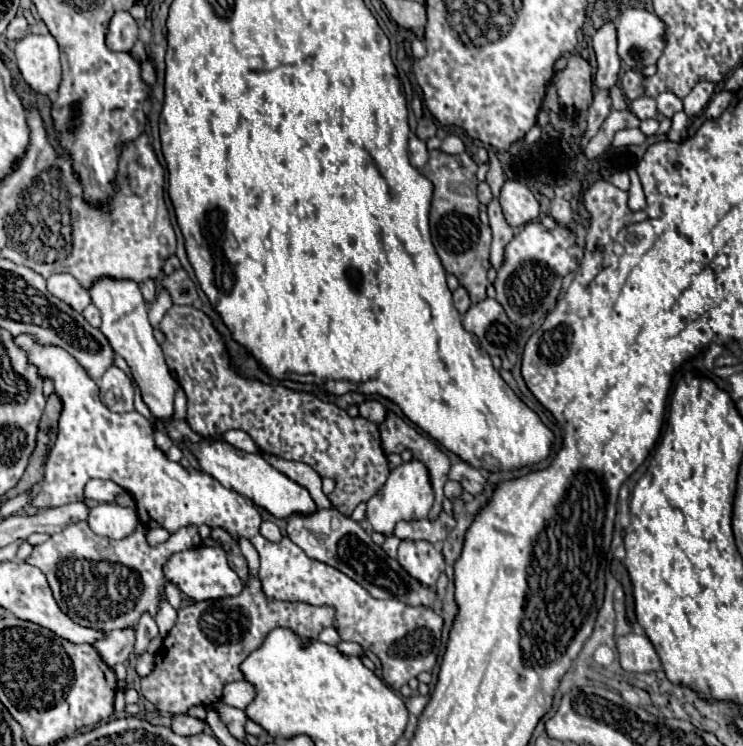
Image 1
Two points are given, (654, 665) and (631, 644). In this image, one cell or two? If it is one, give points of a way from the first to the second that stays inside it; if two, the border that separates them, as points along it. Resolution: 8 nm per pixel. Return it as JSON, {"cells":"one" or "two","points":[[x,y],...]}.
{"cells":"one","points":[[655,659]]}

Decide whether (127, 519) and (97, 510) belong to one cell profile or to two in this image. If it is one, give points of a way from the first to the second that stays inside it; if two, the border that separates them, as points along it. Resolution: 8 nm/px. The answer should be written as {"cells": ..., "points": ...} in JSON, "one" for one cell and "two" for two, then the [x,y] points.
{"cells":"one","points":[[112,512]]}

